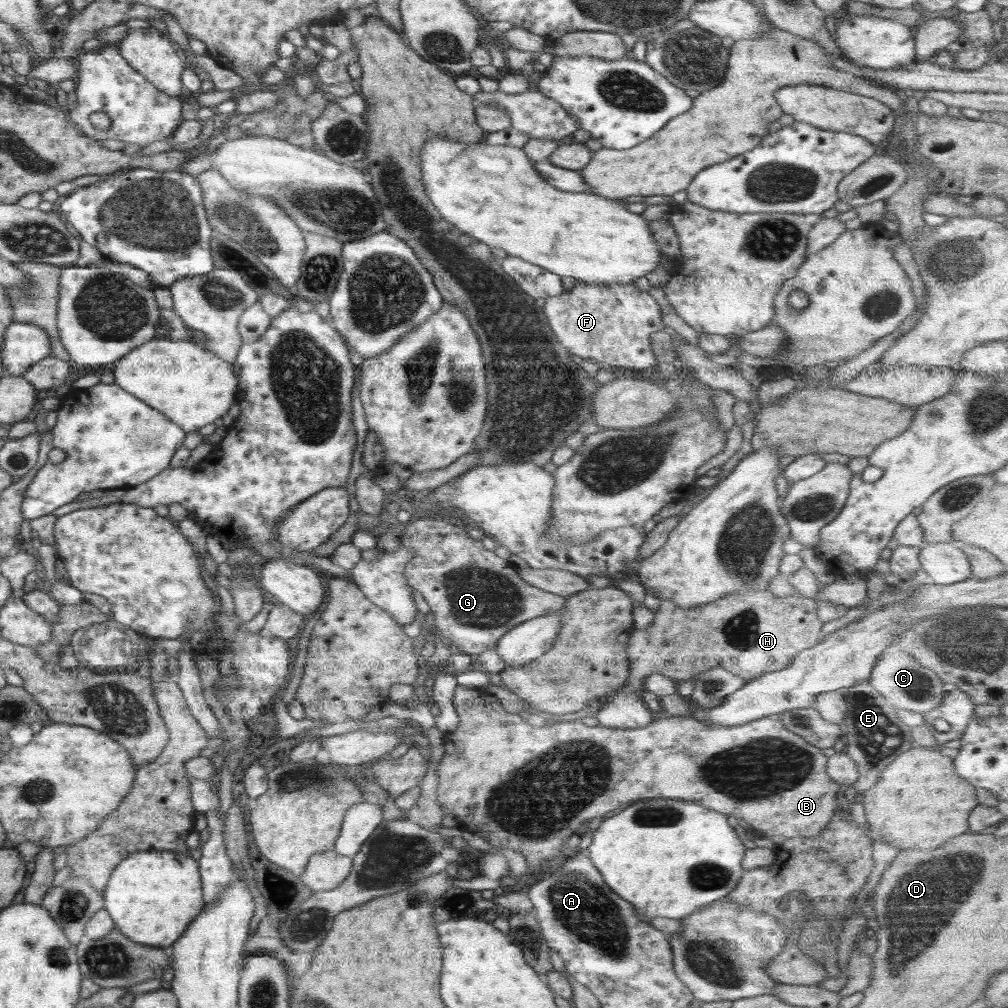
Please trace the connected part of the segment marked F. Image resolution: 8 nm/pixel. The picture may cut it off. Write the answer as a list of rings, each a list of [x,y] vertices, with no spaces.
[[[579,281],[568,292],[564,291],[558,296],[546,297],[540,304],[544,306],[544,314],[559,344],[569,353],[583,359],[594,360],[600,368],[606,369],[621,366],[641,371],[658,364],[656,355],[652,351],[650,336],[664,331],[662,312],[648,291],[640,290],[634,283],[597,285]]]

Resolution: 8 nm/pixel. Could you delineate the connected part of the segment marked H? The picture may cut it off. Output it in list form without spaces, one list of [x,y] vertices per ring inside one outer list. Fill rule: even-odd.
[[[768,589],[766,591],[744,590],[736,594],[722,596],[704,606],[681,608],[672,600],[662,600],[655,613],[654,622],[648,628],[638,628],[630,635],[627,644],[630,662],[627,682],[618,693],[636,693],[645,691],[645,678],[659,673],[676,682],[693,680],[693,676],[701,674],[712,667],[722,665],[726,670],[749,682],[768,672],[777,672],[792,663],[799,652],[814,647],[823,638],[823,622],[816,612],[816,601],[813,597],[793,594],[776,597]]]

